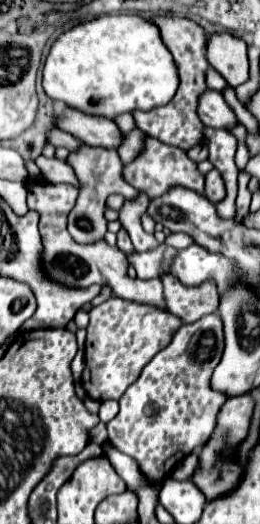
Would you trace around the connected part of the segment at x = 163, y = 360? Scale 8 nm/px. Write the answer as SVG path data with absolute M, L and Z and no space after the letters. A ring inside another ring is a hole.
M217 313L201 317L195 323L183 325L175 333L173 341L161 353L157 353L157 357L151 359L151 363L143 369L139 379L119 399L121 411L117 413L115 419L107 423L109 441L121 453L133 457L141 469L141 475L147 477L151 483L163 481L183 457L187 457L195 447L205 445L205 441L213 433L217 411L227 399L225 395L209 387L209 377L217 367L221 353L223 353L223 323Z

